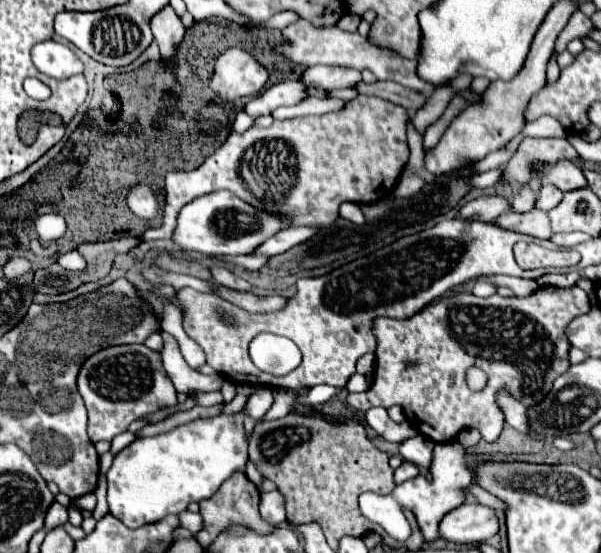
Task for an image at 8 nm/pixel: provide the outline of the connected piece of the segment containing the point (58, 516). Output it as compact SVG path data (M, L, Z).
M53 503L51 505L51 509L47 511L47 515L45 515L45 529L47 531L51 531L51 529L55 529L55 527L59 527L59 525L65 525L69 521L69 513L67 513L67 507L63 507L61 503Z

